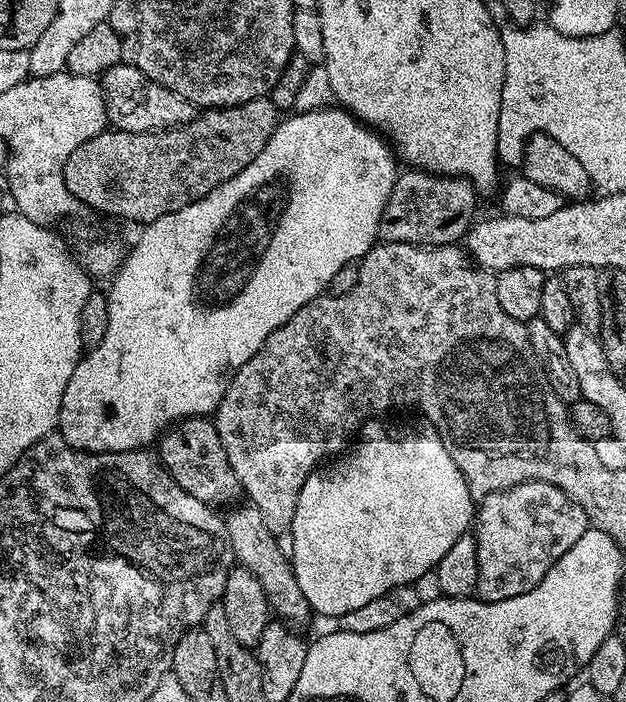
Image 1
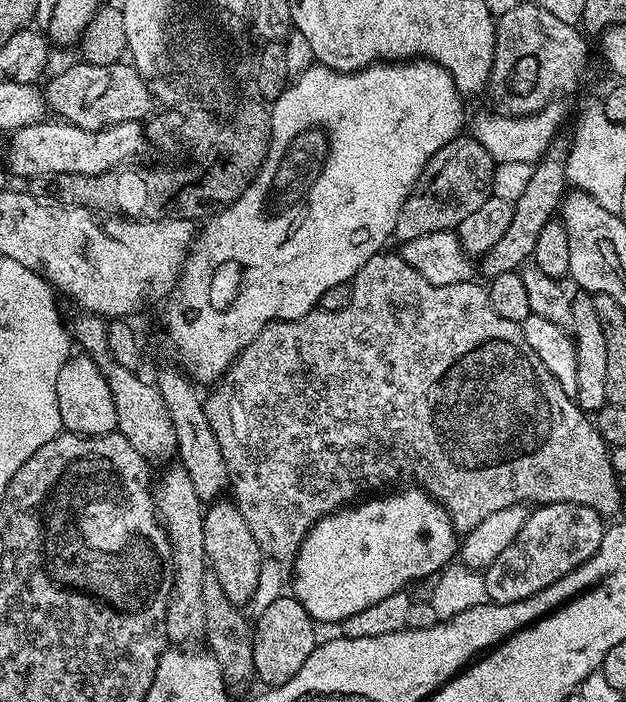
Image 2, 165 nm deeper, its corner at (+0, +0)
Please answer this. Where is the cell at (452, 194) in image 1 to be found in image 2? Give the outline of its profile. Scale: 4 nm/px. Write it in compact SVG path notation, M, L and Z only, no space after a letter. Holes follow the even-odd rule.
M461 134L443 144L426 162L418 182L414 182L406 202L402 202L402 210L398 210L395 239L403 242L422 238L422 234L459 229L461 222L493 195L492 179L496 171L497 165L474 135Z

